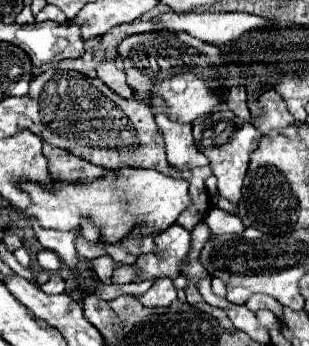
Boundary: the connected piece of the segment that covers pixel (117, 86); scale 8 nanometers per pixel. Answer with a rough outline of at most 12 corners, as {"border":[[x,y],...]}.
{"border":[[115,60],[101,62],[97,78],[119,96],[131,98],[125,72]]}

